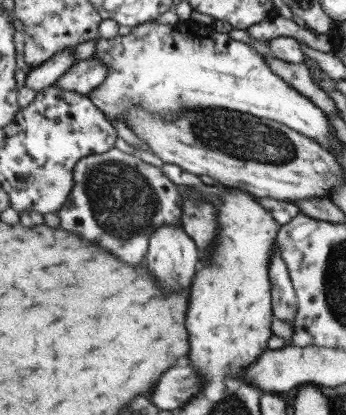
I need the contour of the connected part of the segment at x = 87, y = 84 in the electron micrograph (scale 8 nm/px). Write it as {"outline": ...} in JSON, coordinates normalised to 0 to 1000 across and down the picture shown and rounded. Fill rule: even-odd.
{"outline":[[[277,140],[231,145],[214,152],[173,190],[165,190],[162,207],[179,217],[220,219],[251,229],[272,219],[283,205],[295,205],[312,176],[306,149]]]}

